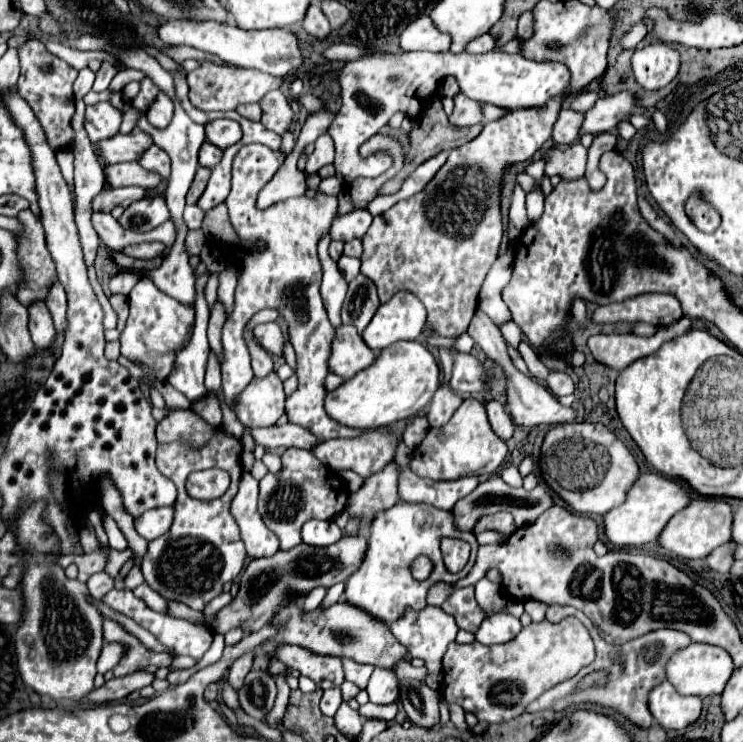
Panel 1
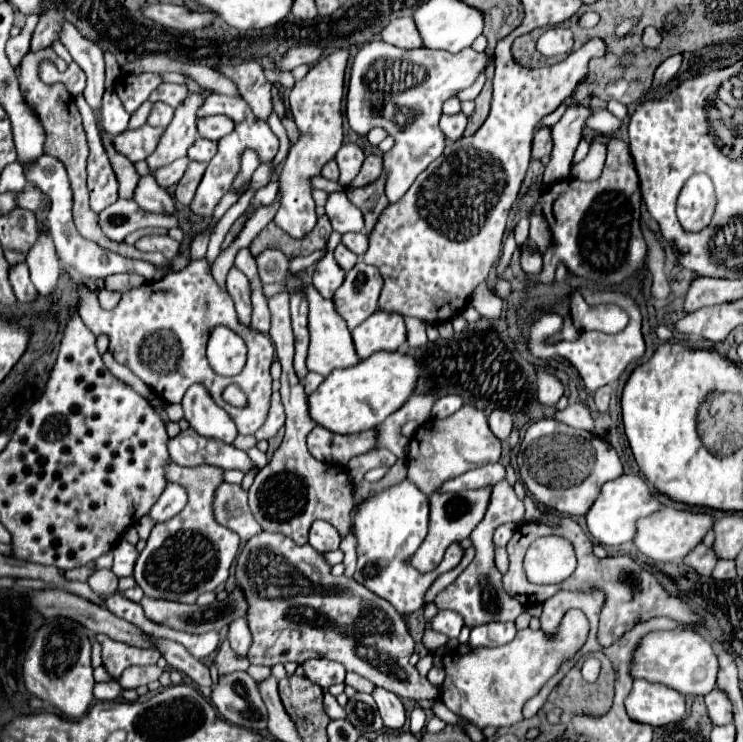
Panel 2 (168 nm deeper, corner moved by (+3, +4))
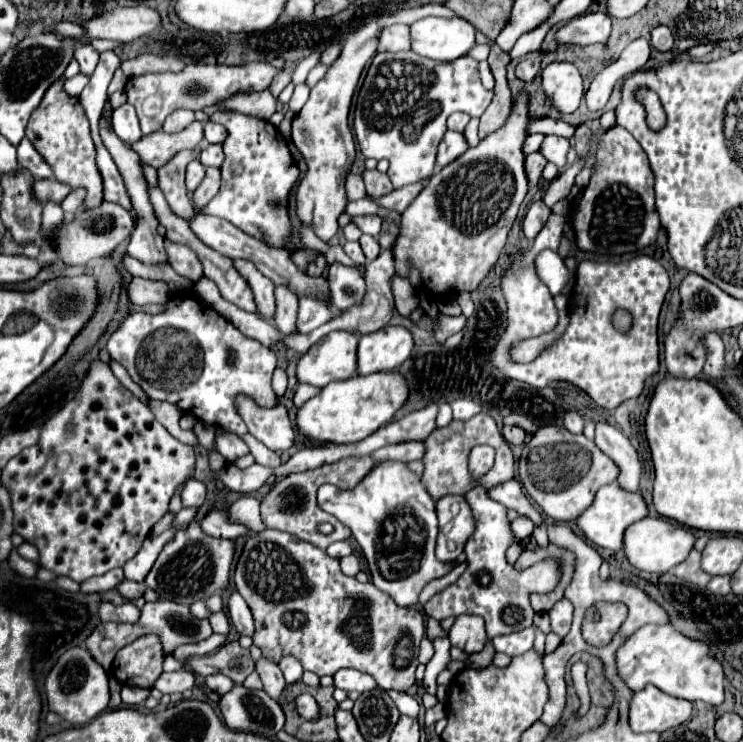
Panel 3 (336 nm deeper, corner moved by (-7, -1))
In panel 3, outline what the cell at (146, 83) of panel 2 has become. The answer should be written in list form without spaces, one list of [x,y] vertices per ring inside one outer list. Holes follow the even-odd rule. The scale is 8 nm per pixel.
[[[250,62],[244,66],[206,66],[206,64],[188,64],[180,72],[162,72],[162,74],[142,74],[130,78],[126,82],[126,96],[128,104],[136,108],[140,118],[140,126],[144,134],[152,134],[162,130],[166,116],[174,110],[188,108],[188,110],[204,110],[216,106],[218,102],[238,94],[238,92],[262,92],[270,86],[272,78],[280,70],[266,64],[266,62]]]

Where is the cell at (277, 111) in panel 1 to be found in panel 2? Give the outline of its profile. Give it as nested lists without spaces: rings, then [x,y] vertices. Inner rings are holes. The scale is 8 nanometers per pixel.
[[[246,61],[246,63],[230,63],[230,65],[214,65],[214,71],[228,77],[238,85],[238,91],[242,99],[250,105],[252,113],[258,119],[268,121],[272,113],[272,101],[270,101],[270,81],[266,81],[262,73],[262,65],[258,61]]]

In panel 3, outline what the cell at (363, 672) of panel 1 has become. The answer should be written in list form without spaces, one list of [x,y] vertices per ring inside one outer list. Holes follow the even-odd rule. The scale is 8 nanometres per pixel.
[[[388,692],[390,696],[392,696],[392,700],[396,702],[396,706],[398,706],[398,710],[404,714],[404,716],[410,716],[410,718],[418,718],[418,708],[420,708],[420,704],[416,702],[416,698],[412,698],[410,694],[406,694],[406,692]]]

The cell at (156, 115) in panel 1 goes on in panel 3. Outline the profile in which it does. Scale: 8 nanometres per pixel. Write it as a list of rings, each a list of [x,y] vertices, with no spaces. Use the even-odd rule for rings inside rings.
[[[176,110],[174,114],[170,114],[164,122],[164,132],[180,132],[184,130],[188,124],[192,124],[196,120],[194,112],[190,110]]]

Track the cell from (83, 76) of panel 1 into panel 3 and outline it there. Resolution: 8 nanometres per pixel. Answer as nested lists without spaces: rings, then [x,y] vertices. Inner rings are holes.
[[[78,74],[74,78],[68,78],[64,80],[64,90],[70,94],[70,96],[80,96],[82,88],[88,84],[90,78],[84,78],[84,74]]]

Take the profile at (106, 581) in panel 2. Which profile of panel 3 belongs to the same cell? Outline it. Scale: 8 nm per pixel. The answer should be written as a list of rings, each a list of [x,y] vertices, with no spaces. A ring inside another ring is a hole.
[[[126,580],[126,582],[122,582],[116,590],[118,590],[126,600],[134,600],[134,598],[142,598],[142,596],[144,596],[146,584],[144,584],[144,582],[132,582],[132,580]]]

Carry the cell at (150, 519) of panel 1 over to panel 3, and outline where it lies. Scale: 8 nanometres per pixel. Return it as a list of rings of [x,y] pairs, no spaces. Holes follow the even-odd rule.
[[[190,478],[182,492],[182,502],[184,506],[202,506],[206,500],[206,494],[208,494],[208,486],[196,478]]]

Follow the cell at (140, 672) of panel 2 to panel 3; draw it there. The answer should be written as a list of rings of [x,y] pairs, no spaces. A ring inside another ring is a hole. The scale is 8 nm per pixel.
[[[180,668],[176,672],[164,672],[154,688],[160,690],[162,694],[172,694],[172,692],[184,692],[184,690],[192,690],[196,684],[196,676],[192,674],[192,670]]]

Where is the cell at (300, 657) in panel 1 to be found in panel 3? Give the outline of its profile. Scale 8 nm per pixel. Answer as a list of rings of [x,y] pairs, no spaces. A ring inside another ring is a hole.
[[[352,668],[338,670],[334,674],[334,684],[336,684],[336,688],[342,688],[346,692],[350,692],[350,690],[366,692],[366,690],[372,690],[378,686],[370,674],[364,674],[360,670],[352,670]]]

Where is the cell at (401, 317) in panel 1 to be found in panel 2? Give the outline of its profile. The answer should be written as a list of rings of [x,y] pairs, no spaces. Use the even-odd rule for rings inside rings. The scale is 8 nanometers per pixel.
[[[378,309],[374,317],[368,317],[352,331],[352,339],[360,359],[366,359],[376,351],[396,351],[408,339],[404,317],[400,313],[386,313]]]

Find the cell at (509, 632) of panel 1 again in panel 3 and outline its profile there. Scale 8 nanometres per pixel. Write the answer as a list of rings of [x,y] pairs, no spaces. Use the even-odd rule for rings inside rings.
[[[526,628],[522,632],[514,632],[506,636],[496,636],[492,638],[492,644],[496,652],[504,652],[508,656],[520,656],[534,648],[534,628]]]

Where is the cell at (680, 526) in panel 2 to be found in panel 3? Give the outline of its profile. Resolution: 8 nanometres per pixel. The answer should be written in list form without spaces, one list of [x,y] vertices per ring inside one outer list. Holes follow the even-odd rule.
[[[656,516],[656,518],[642,518],[640,522],[628,526],[628,530],[624,530],[624,554],[626,560],[630,562],[630,566],[642,570],[642,572],[650,572],[650,574],[664,574],[670,568],[678,566],[688,552],[694,548],[694,534],[692,530],[678,526],[674,520]]]

